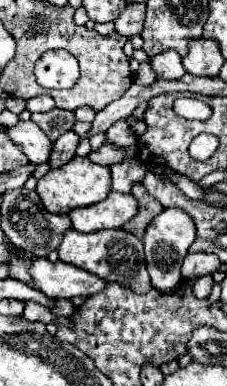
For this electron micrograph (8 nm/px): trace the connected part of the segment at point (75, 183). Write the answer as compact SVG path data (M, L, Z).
M74 157L68 161L68 165L62 165L60 169L50 169L36 185L36 193L40 195L44 207L50 213L66 215L76 207L94 205L110 193L110 169L98 163L92 163L88 157Z

